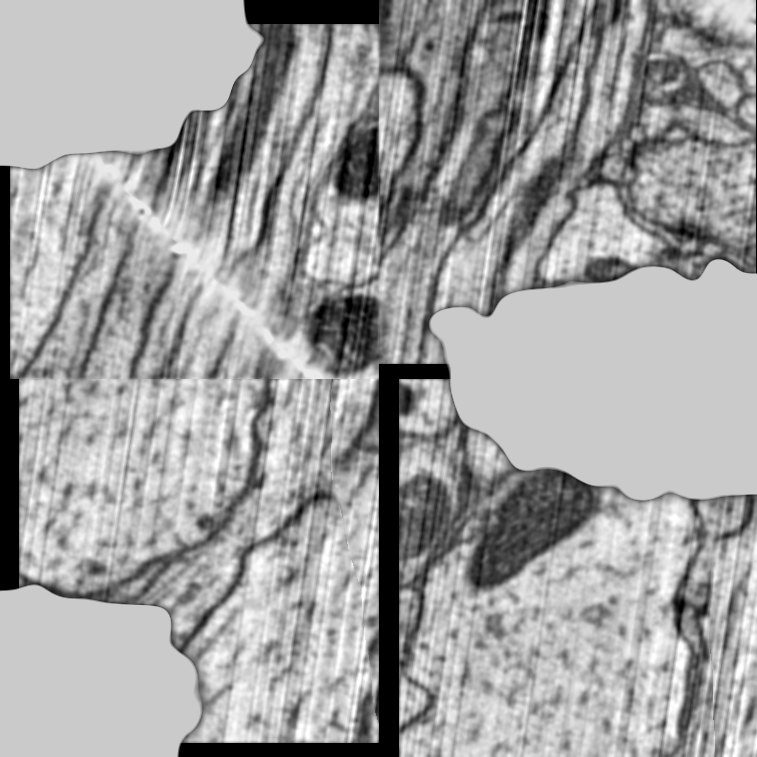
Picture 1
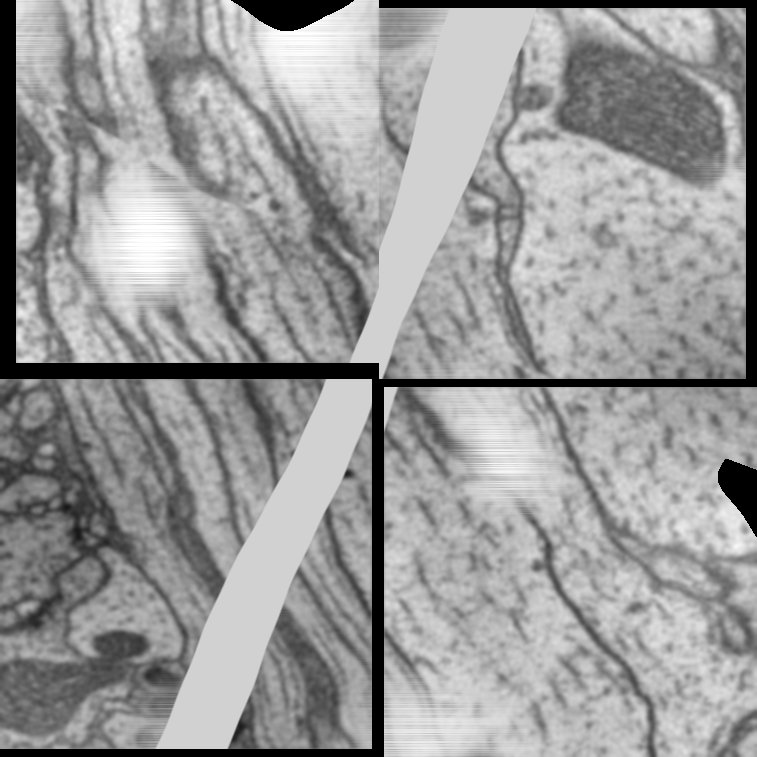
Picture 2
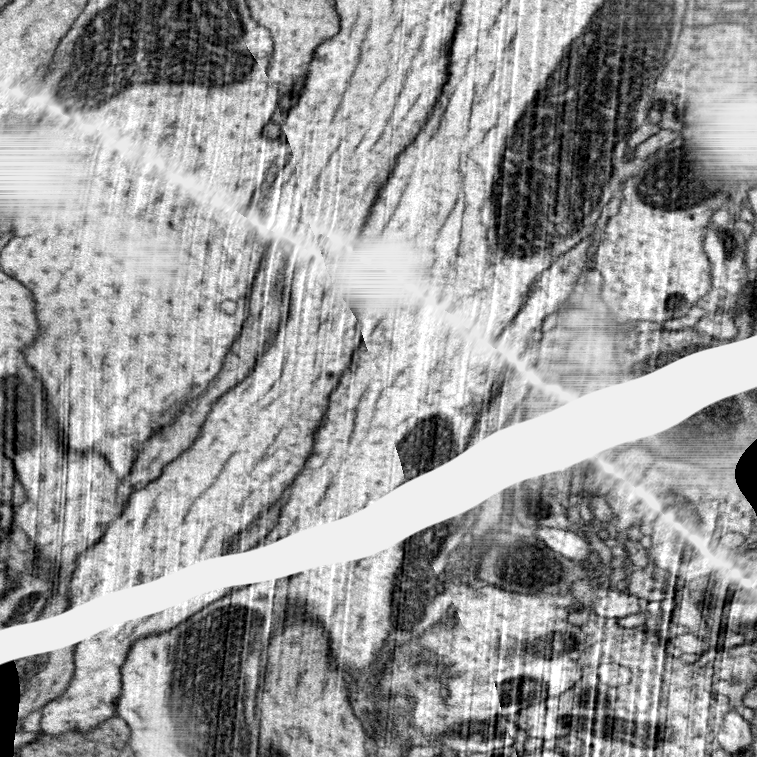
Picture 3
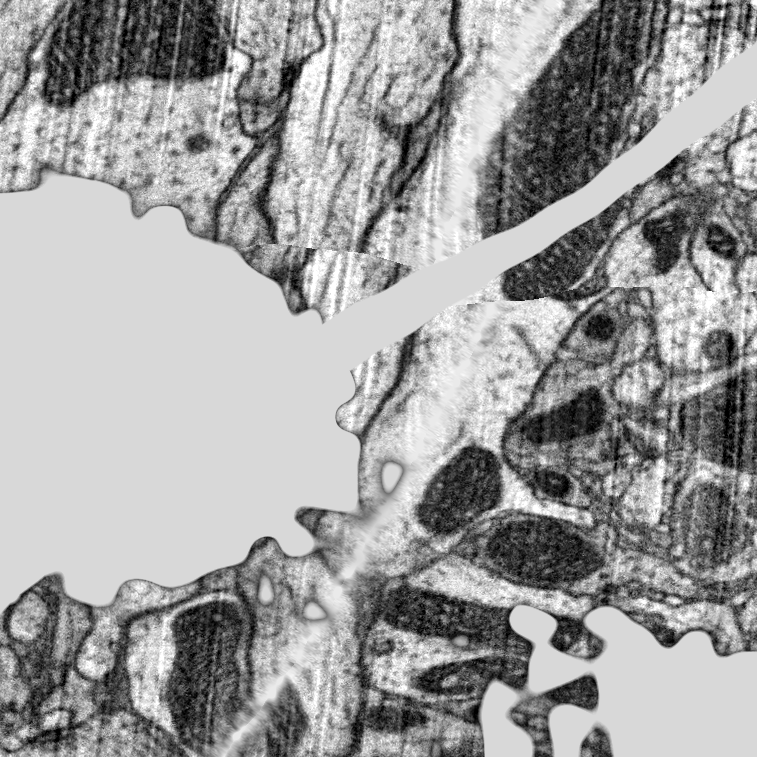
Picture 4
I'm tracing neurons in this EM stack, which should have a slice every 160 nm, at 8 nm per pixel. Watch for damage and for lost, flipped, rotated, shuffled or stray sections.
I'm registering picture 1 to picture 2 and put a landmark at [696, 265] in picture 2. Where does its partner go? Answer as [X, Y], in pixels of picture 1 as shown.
[498, 641]

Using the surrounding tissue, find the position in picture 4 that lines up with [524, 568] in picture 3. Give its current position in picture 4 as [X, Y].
[550, 555]

